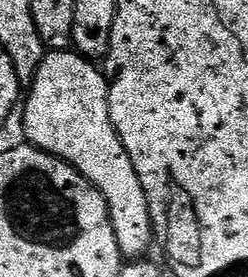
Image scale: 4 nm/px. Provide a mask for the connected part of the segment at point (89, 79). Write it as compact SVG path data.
M52 51L45 56L44 61L38 67L36 78L30 83L29 91L22 101L22 109L24 105L24 133L27 144L36 146L37 149L46 151L50 155L54 155L58 159L65 161L70 167L74 167L89 183L102 195L102 199L106 199L108 204L108 214L112 220L114 227L114 235L118 239L118 247L121 254L128 259L140 259L145 256L147 249L154 245L154 230L152 220L150 219L150 207L146 203L146 191L142 191L142 179L138 175L138 171L134 171L134 163L130 159L130 155L126 151L126 147L122 147L122 139L117 135L114 123L110 119L110 107L108 106L108 82L109 78L93 62L87 57L81 57L75 51Z

